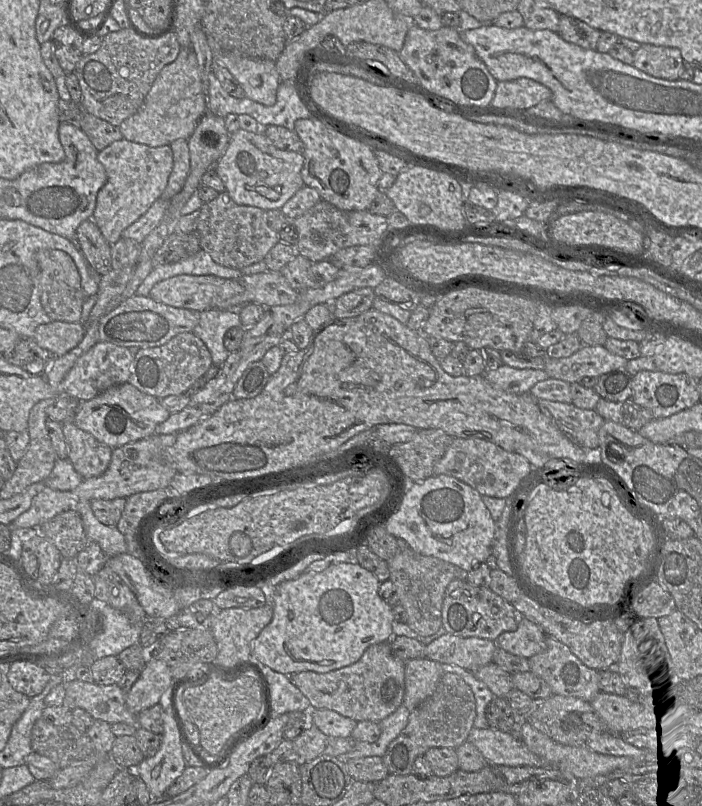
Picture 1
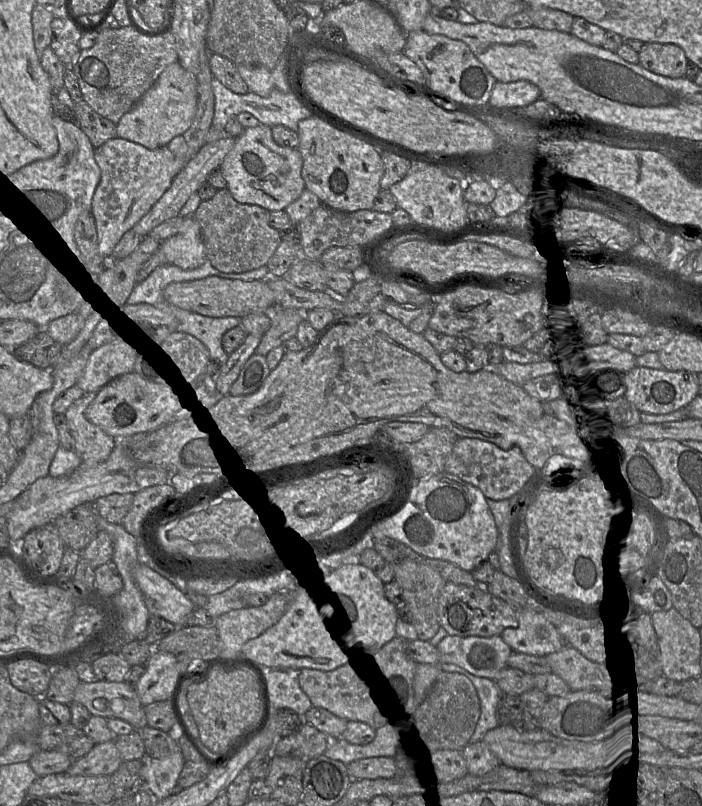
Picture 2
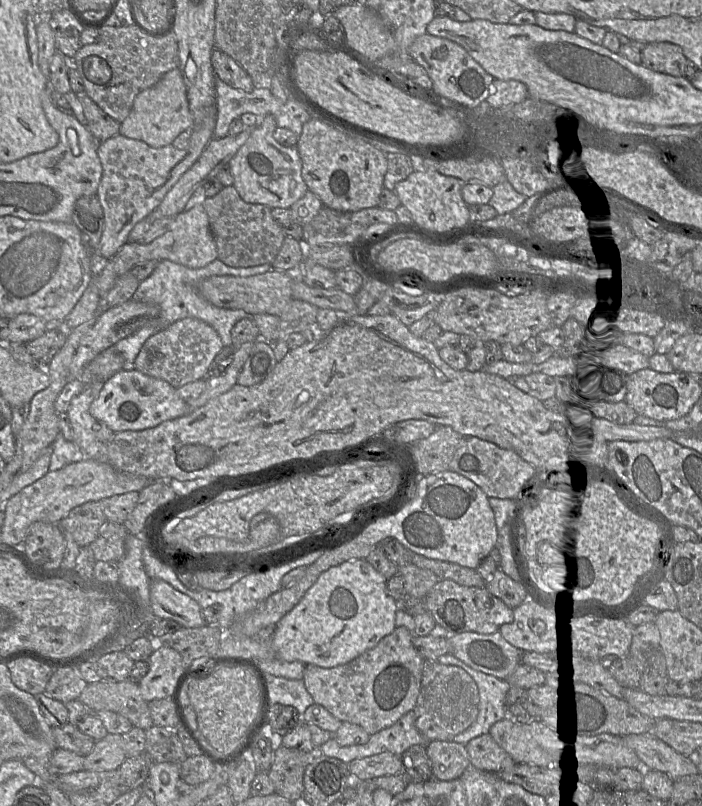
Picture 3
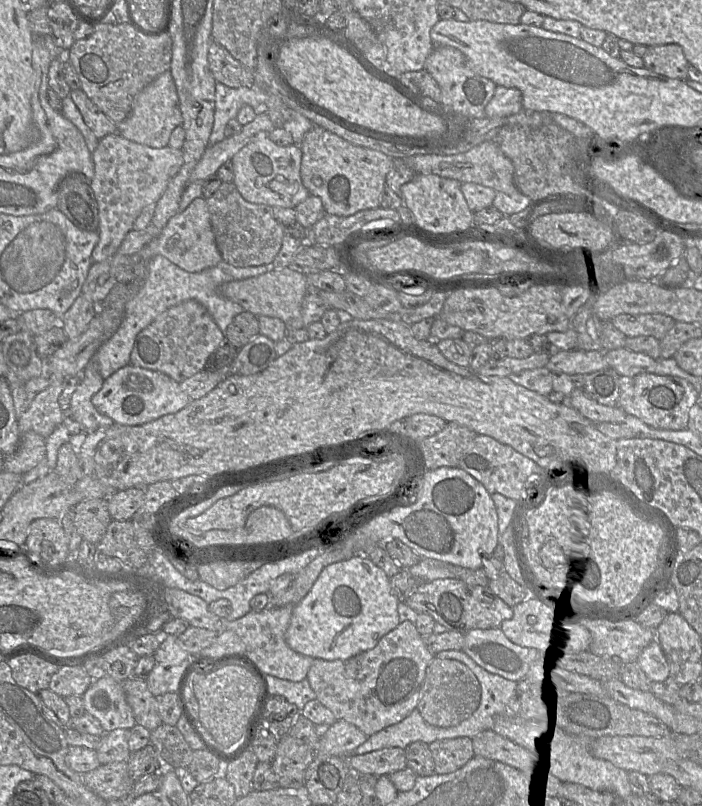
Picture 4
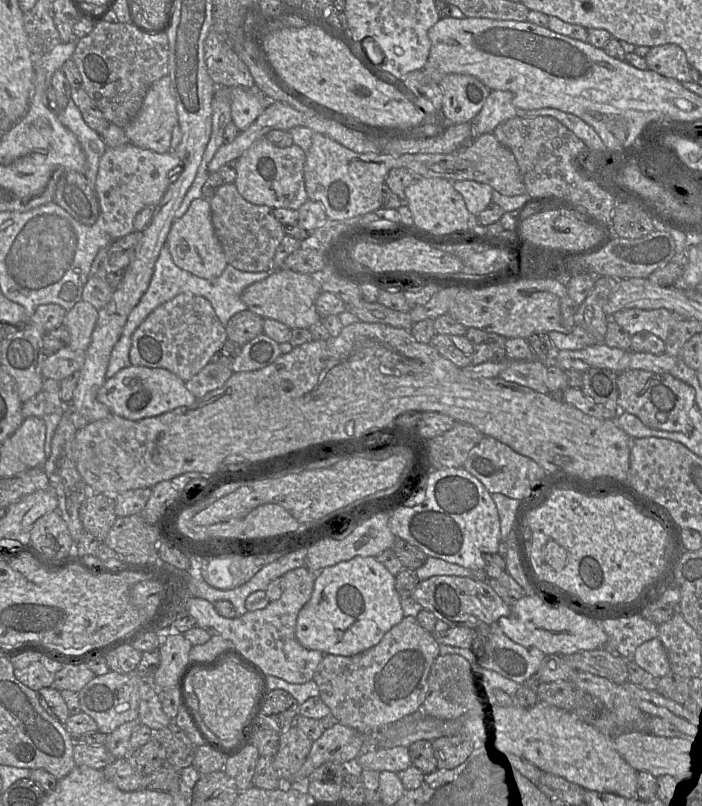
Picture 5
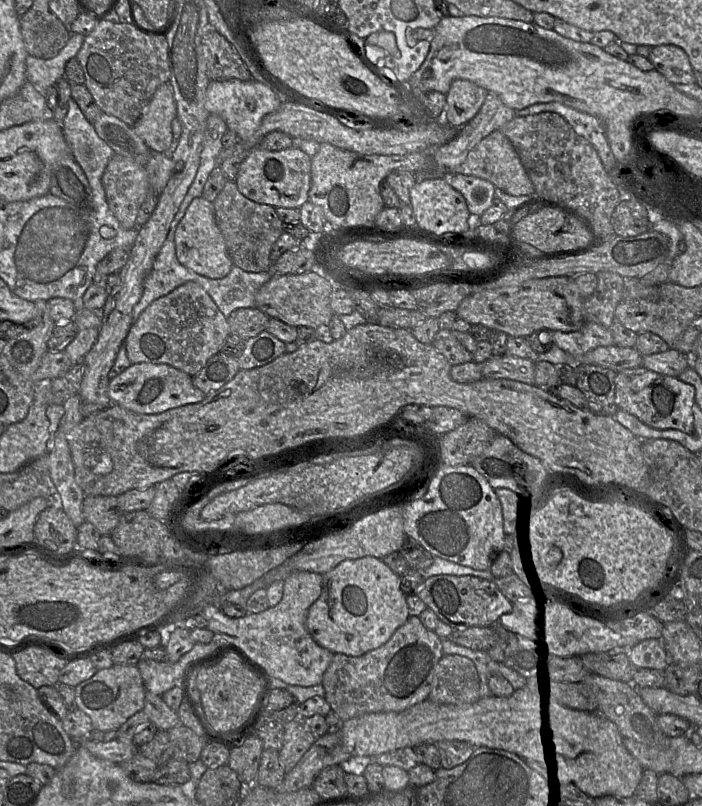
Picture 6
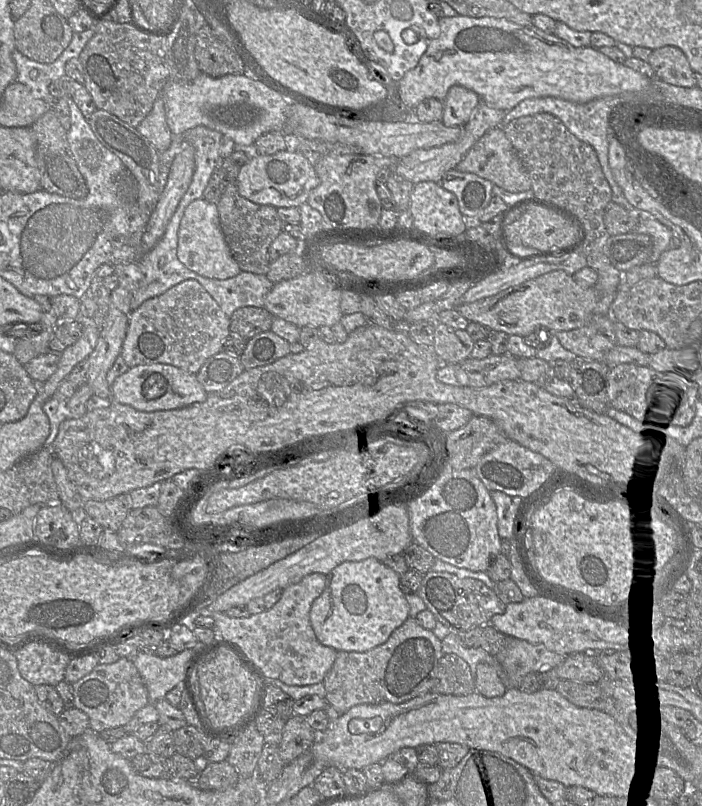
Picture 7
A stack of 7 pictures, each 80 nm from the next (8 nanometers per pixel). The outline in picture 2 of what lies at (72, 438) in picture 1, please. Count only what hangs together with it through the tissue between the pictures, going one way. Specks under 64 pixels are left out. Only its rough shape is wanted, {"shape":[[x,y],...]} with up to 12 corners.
{"shape":[[97,392],[65,412],[74,450],[87,465],[106,461],[117,440],[85,417]]}

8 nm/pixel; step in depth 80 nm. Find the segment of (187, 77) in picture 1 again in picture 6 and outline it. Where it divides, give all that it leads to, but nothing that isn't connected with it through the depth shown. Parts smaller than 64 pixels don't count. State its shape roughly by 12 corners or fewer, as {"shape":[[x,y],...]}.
{"shape":[[169,81],[133,128],[150,150],[173,142],[177,107]]}

